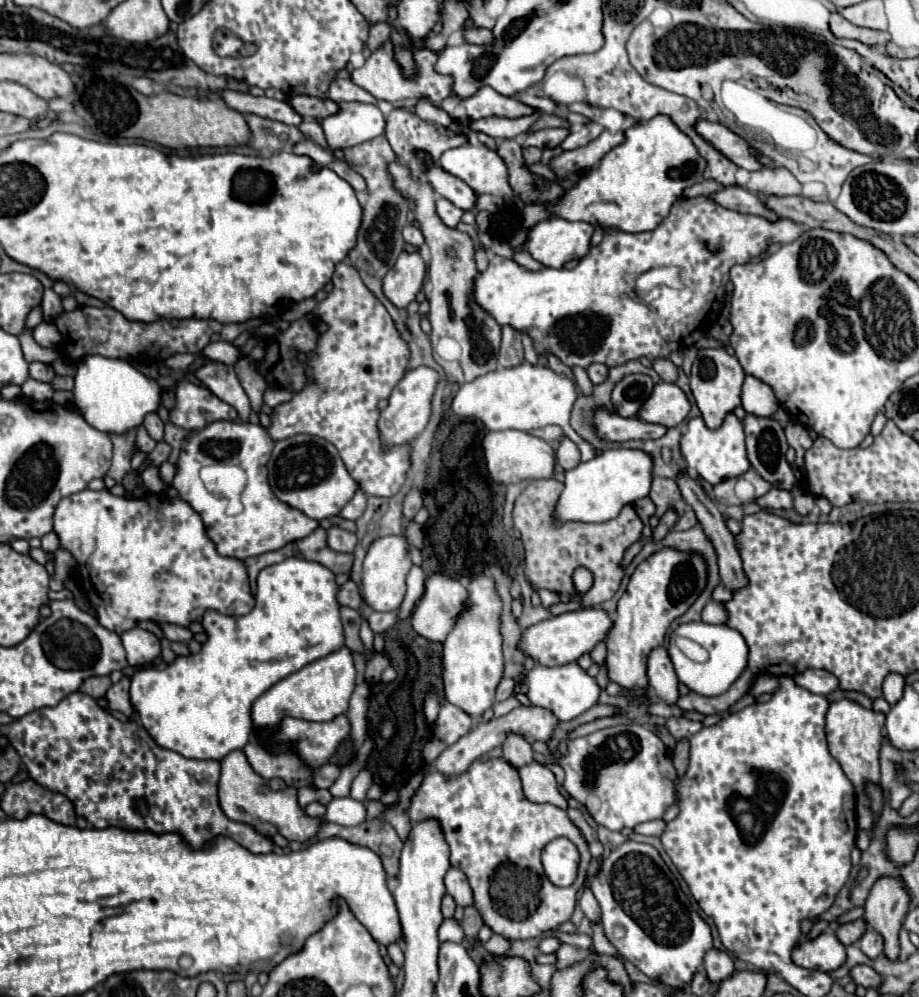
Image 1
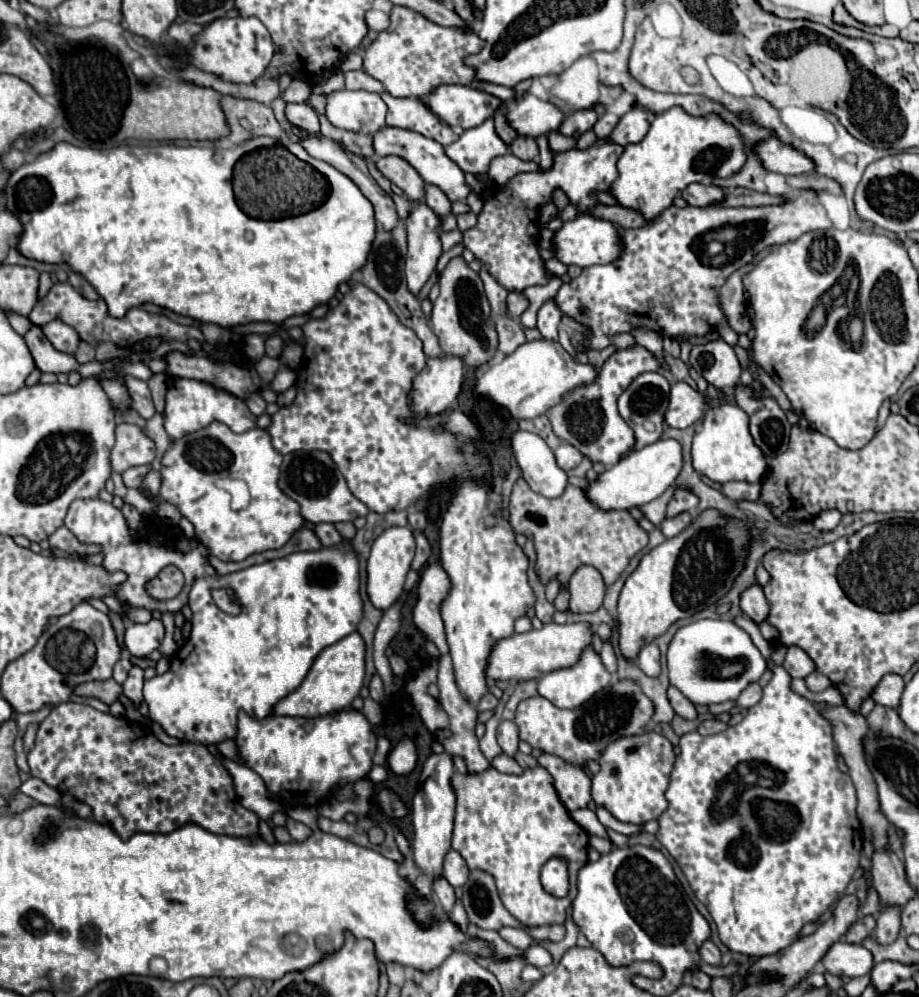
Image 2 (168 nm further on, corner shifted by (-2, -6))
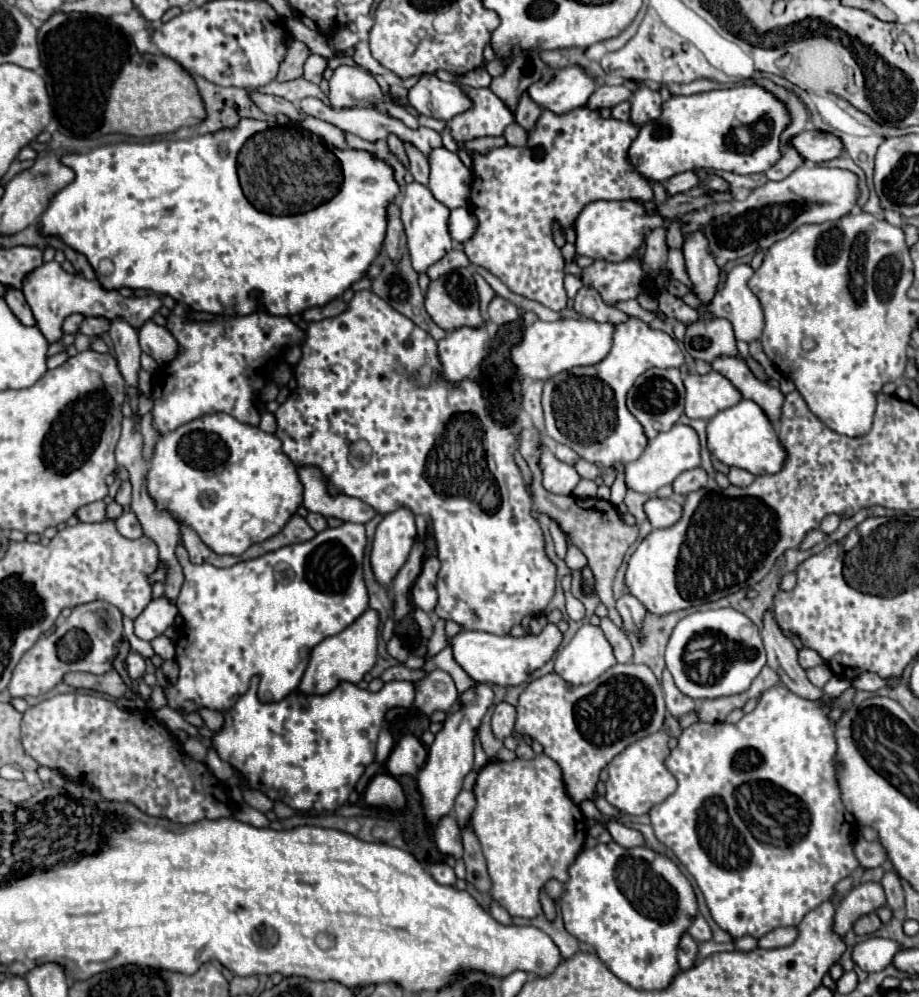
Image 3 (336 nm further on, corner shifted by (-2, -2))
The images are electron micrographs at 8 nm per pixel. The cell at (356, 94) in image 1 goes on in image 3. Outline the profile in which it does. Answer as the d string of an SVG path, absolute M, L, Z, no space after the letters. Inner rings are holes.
M357 43L357 45L355 45L353 61L355 61L359 67L363 67L365 71L369 71L369 73L379 73L379 75L385 73L385 67L383 67L377 59L373 59L367 43Z

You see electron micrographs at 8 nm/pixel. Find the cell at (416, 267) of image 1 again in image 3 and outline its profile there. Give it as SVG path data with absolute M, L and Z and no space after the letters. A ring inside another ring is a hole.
M413 181L405 187L403 201L401 201L401 221L405 227L405 235L407 235L411 263L417 273L425 273L429 265L437 263L451 249L451 237L447 231L449 207L443 205L441 201L437 201L427 185Z

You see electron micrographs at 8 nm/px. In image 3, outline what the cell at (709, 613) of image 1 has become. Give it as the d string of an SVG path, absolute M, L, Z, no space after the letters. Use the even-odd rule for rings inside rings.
M833 675L823 687L823 699L811 701L811 699L803 699L803 697L795 695L785 685L775 685L761 695L757 707L751 713L743 715L743 719L739 723L701 723L699 721L699 723L693 723L691 727L683 729L683 733L677 741L677 747L671 751L669 759L665 761L667 769L677 779L677 789L663 803L651 807L651 811L649 811L651 825L655 829L657 839L665 847L669 847L675 853L675 857L683 863L683 867L693 875L693 879L697 881L697 887L701 889L701 893L705 897L705 903L707 903L713 919L733 939L739 939L743 935L751 935L751 937L759 939L777 927L799 925L807 911L811 911L817 905L821 905L823 901L831 899L835 885L843 877L847 877L853 869L859 867L859 861L853 855L855 821L853 821L853 815L845 809L845 805L841 805L841 793L837 793L837 773L833 773L833 753L837 751L837 745L833 745L833 721L829 717L829 713L831 713L829 703L833 699L841 697L849 687L851 687L849 679Z

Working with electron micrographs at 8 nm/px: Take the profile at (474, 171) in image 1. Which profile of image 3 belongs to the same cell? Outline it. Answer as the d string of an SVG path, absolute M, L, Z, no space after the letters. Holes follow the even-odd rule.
M457 79L453 83L459 85L473 103L471 109L455 115L449 121L455 141L463 143L475 137L503 135L505 127L515 121L513 111L491 89L475 89L475 87L463 85Z

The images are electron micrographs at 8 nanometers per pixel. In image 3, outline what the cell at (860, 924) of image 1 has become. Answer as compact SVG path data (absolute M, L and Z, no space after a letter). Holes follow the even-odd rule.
M869 913L869 915L861 917L861 919L855 923L853 929L855 929L857 935L871 935L871 933L875 933L879 927L881 927L881 919L879 919L875 913Z

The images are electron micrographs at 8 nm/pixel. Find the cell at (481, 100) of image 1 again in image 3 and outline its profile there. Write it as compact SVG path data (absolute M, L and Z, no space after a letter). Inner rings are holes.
M423 73L419 81L407 91L407 101L421 115L449 121L457 113L469 109L469 97L453 83L445 83L431 73Z

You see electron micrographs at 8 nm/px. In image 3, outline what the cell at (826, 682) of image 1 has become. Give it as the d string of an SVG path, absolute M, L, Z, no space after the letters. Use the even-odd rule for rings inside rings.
M813 667L813 669L807 669L807 677L809 677L809 681L811 681L813 685L823 687L823 685L829 681L831 671L825 669L825 667Z

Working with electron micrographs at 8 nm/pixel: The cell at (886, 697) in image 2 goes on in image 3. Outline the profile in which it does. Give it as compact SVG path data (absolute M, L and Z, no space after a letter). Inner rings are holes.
M865 671L853 679L855 689L863 689L863 691L871 691L871 693L885 687L885 685L891 685L891 681L885 681L885 679L877 677L875 673L869 673L869 671Z

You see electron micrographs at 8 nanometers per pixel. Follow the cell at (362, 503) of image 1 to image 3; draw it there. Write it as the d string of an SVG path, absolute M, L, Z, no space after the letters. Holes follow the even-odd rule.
M343 523L317 533L311 541L287 545L227 569L209 563L193 565L185 547L179 545L175 555L185 573L185 583L177 597L179 615L183 619L183 643L181 639L177 641L175 653L175 661L181 669L179 681L165 691L169 707L181 707L183 711L197 711L199 707L225 711L237 697L247 693L253 675L261 677L261 701L281 701L285 693L297 689L307 669L311 649L325 637L337 635L341 629L349 627L369 607L363 581L365 545L365 527L361 523Z

